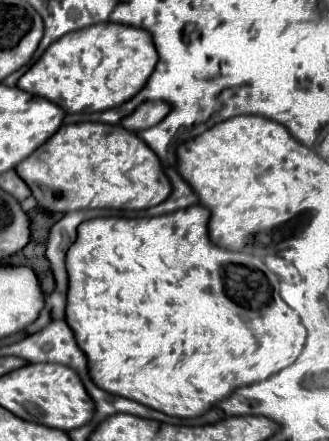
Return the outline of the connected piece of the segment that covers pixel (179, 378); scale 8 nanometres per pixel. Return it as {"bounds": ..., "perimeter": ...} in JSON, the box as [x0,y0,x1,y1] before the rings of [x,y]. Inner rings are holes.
{"bounds":[66,205,306,419],"perimeter":[[[192,205],[188,209],[180,209],[168,215],[158,215],[148,219],[126,219],[126,217],[90,219],[80,223],[76,241],[70,245],[66,253],[66,271],[68,271],[66,321],[74,331],[78,347],[84,351],[90,363],[90,377],[94,379],[94,383],[108,393],[132,399],[136,403],[162,411],[170,417],[182,417],[182,419],[204,415],[214,403],[228,397],[234,389],[256,381],[264,381],[266,377],[292,365],[302,353],[306,341],[306,329],[300,317],[280,297],[280,281],[276,273],[272,273],[260,257],[214,247],[208,237],[208,219],[210,219],[210,211],[202,205]]]}

